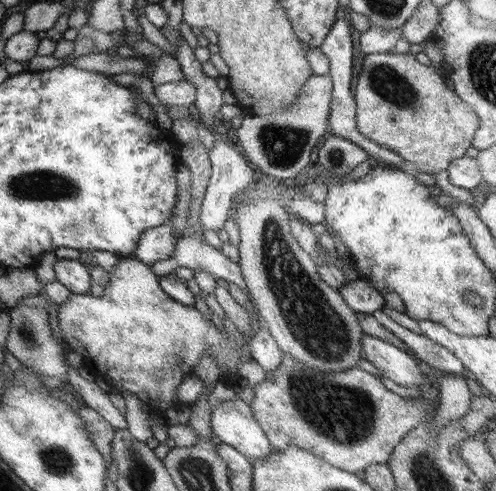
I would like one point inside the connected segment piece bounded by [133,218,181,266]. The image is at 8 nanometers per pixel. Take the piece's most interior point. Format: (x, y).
(158, 244)

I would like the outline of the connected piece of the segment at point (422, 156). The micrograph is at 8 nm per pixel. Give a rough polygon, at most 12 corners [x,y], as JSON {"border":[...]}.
{"border":[[366,55],[360,134],[447,170],[480,126],[433,65]]}

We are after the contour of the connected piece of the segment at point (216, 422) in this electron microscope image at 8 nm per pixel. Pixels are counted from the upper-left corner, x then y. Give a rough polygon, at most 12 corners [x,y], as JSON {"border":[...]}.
{"border":[[224,400],[211,411],[212,434],[253,461],[270,446],[247,403]]}

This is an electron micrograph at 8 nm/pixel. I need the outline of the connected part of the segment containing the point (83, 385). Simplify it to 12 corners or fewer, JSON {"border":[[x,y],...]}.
{"border":[[66,363],[68,382],[89,408],[105,418],[114,430],[127,428],[110,401],[110,393],[78,376]]}

